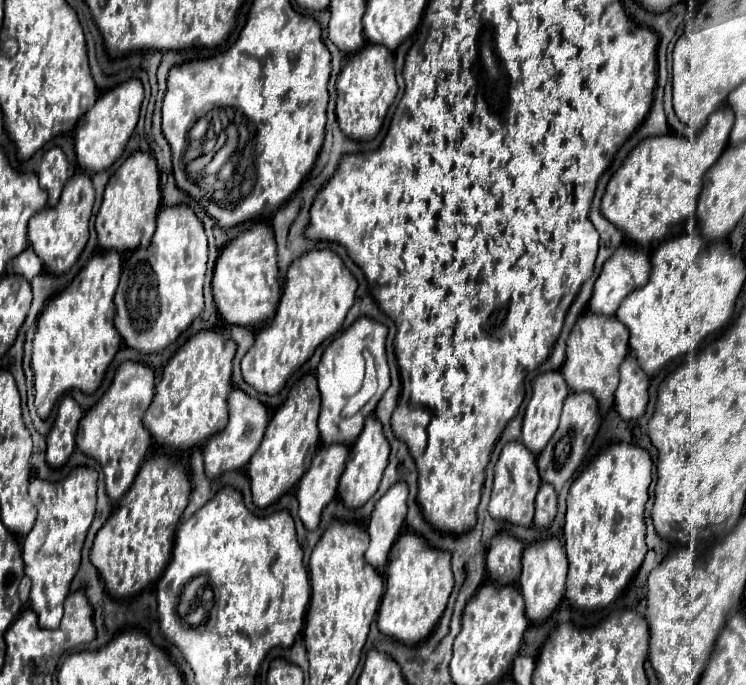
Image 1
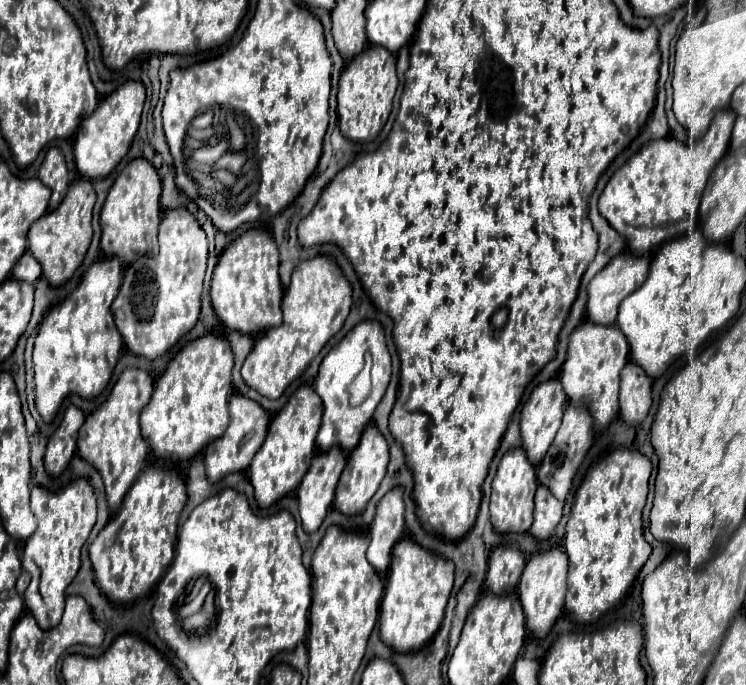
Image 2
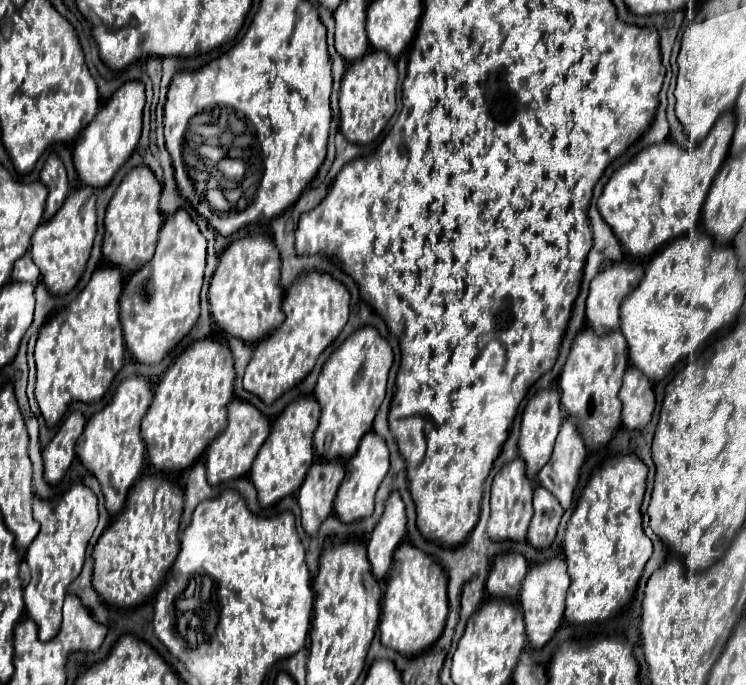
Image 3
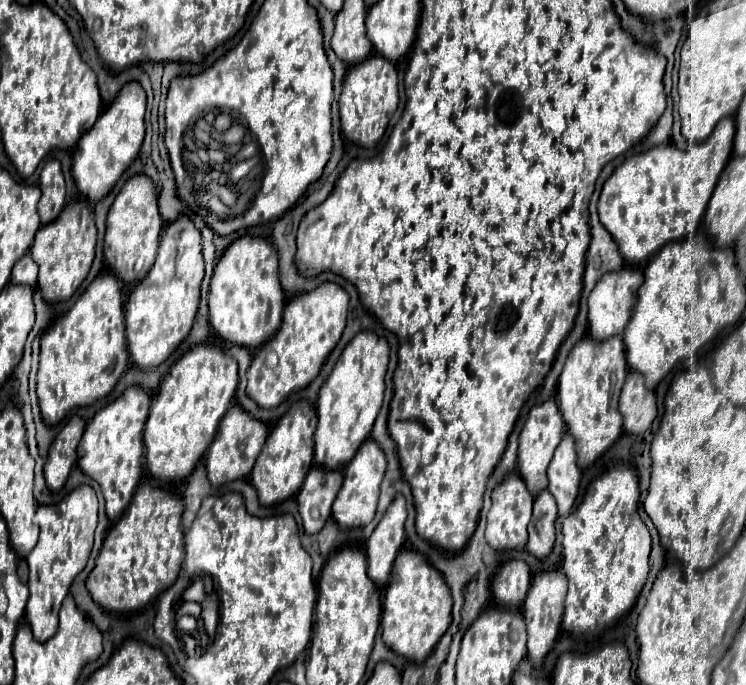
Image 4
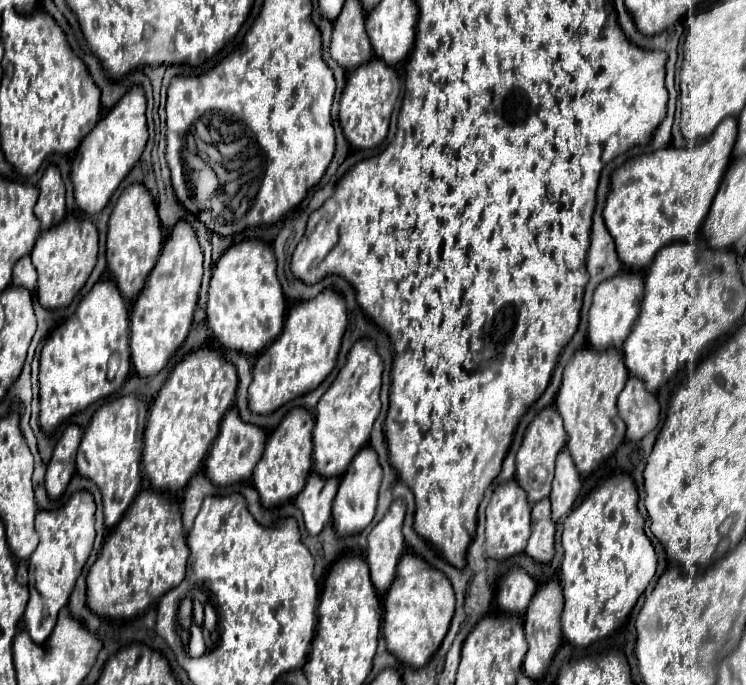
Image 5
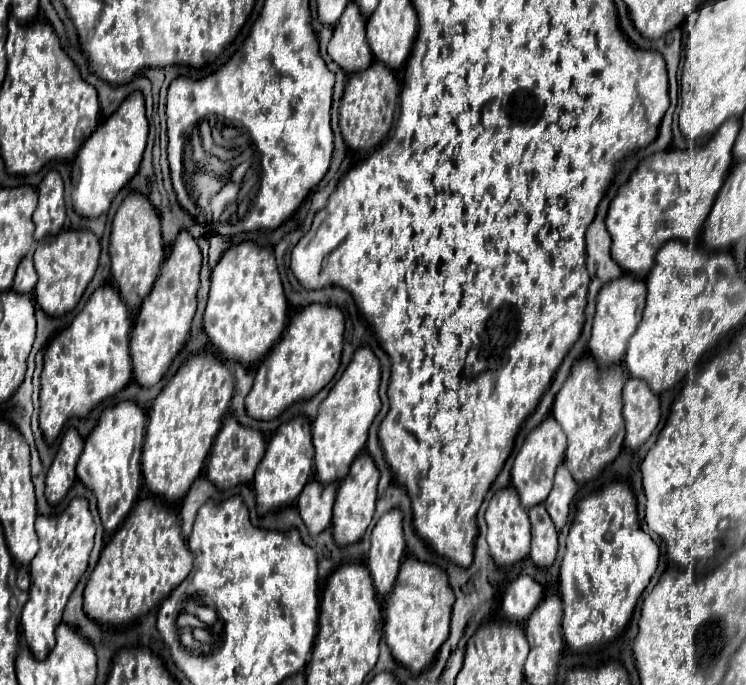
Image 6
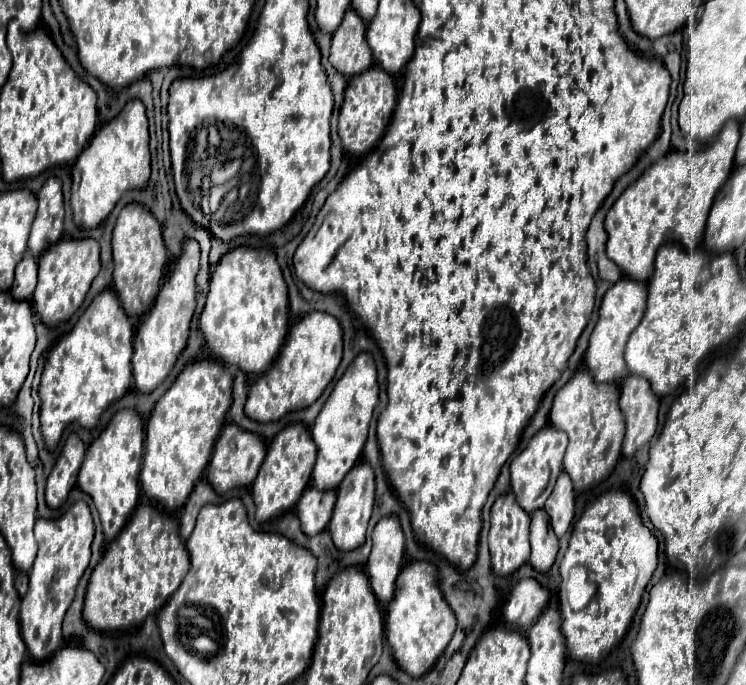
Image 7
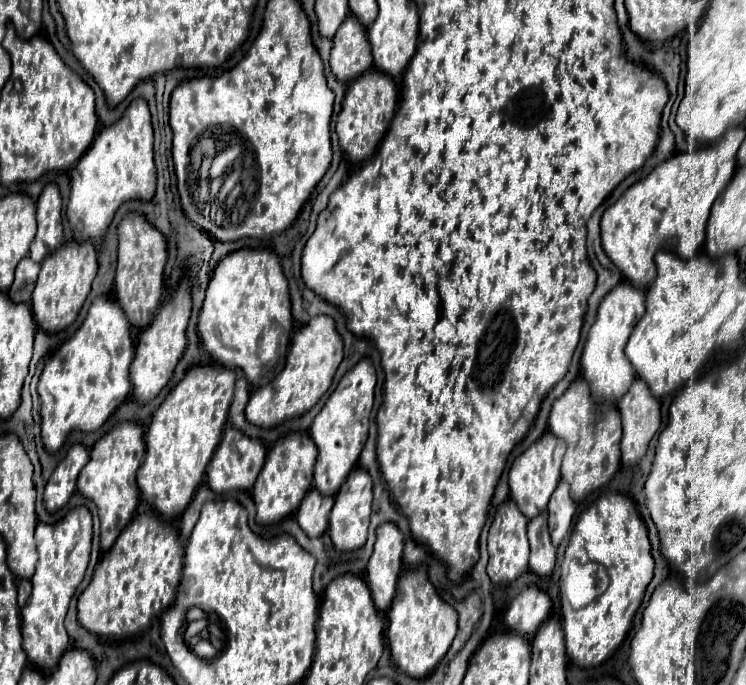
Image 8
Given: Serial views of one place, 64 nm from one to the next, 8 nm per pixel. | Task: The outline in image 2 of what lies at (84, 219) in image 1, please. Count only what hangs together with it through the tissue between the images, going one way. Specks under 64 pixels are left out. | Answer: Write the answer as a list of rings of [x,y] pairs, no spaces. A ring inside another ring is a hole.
[[[82,178],[70,184],[68,196],[64,198],[64,204],[60,204],[60,208],[56,208],[56,212],[46,214],[44,218],[36,220],[36,224],[32,224],[30,232],[28,232],[28,242],[30,242],[30,254],[38,260],[38,264],[42,266],[42,278],[48,280],[50,286],[58,288],[62,284],[66,284],[76,268],[84,262],[86,250],[92,242],[92,208],[96,202],[96,192],[92,188],[92,182]]]

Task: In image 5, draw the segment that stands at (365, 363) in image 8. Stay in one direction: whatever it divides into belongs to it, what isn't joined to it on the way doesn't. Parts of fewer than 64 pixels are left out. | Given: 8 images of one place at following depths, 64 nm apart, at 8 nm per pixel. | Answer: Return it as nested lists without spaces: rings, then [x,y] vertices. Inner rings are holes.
[[[358,340],[338,378],[320,398],[314,426],[314,468],[322,478],[342,478],[356,452],[366,446],[372,424],[380,412],[382,368],[376,346],[370,340]]]

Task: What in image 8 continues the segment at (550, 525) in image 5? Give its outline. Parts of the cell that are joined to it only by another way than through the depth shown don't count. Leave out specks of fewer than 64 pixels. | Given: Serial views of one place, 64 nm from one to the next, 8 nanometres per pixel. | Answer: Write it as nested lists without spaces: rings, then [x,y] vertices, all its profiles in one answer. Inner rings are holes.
[[[540,514],[536,520],[528,524],[528,540],[530,540],[530,564],[528,568],[538,576],[550,576],[556,564],[556,548],[548,538],[548,522],[546,514]]]

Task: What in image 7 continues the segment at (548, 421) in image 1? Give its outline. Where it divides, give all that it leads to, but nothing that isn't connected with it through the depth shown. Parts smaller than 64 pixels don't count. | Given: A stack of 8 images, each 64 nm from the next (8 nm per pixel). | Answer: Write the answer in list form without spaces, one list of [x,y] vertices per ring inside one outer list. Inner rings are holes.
[[[552,424],[544,426],[528,444],[528,448],[512,460],[510,464],[510,474],[512,474],[512,492],[516,496],[516,502],[522,506],[526,514],[532,514],[534,510],[544,508],[546,498],[552,494],[556,478],[562,472],[562,456],[568,446],[568,436],[564,432],[552,428]]]

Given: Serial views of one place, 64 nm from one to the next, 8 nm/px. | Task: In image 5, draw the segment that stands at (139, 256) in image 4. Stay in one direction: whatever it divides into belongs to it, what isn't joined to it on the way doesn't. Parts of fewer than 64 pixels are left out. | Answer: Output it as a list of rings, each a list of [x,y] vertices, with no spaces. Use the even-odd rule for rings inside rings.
[[[142,184],[128,186],[110,216],[108,250],[106,250],[108,270],[112,272],[112,278],[116,280],[120,292],[128,300],[136,300],[138,294],[142,292],[148,280],[148,274],[152,272],[156,258],[162,252],[162,242],[164,242],[164,234],[162,234],[162,226],[156,214],[156,204],[150,192]]]

